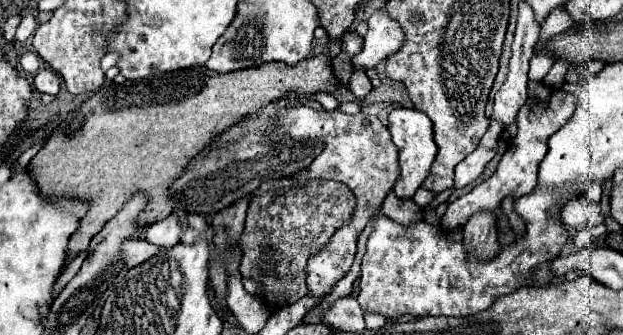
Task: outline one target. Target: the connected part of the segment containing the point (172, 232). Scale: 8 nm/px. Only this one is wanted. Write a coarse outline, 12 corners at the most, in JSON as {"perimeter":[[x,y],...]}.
{"perimeter":[[176,213],[148,227],[146,241],[172,247],[180,243]]}

